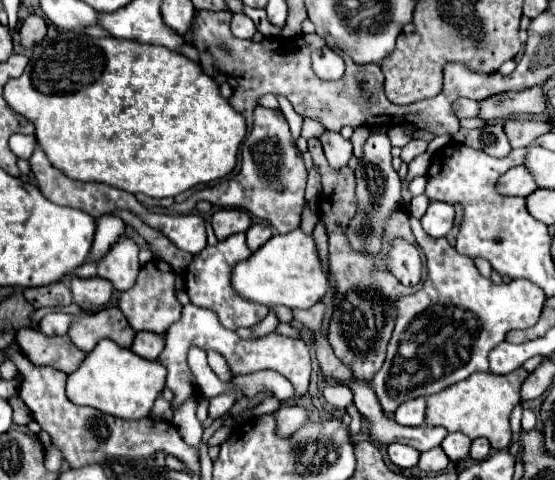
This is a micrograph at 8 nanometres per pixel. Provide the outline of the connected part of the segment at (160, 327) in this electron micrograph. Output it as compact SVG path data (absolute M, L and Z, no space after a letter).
M154 258L152 262L148 262L146 266L140 268L136 284L130 290L120 294L118 308L124 312L124 316L128 318L128 324L136 332L148 330L148 332L164 334L174 322L178 322L182 318L182 304L174 296L176 276L178 274L174 272L174 268L170 268L170 264L166 264L160 258Z

